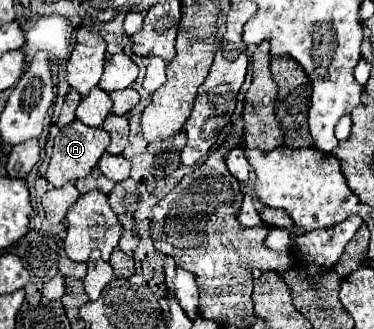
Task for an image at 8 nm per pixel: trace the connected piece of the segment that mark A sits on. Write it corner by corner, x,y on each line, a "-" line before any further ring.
73,121
69,125
65,125
57,137
55,137
55,145
53,145
53,157
47,165
45,177
53,187
61,187
67,181
77,181
81,177
87,177
91,173
91,169
97,165
99,157
105,153
109,145
109,135
99,129
99,127
87,127
81,121

